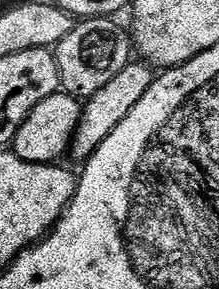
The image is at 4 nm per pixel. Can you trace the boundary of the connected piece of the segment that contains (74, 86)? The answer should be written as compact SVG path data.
M84 18L79 21L55 46L58 62L60 87L67 96L87 102L106 82L110 82L133 59L134 45L132 37L116 25L112 18Z

